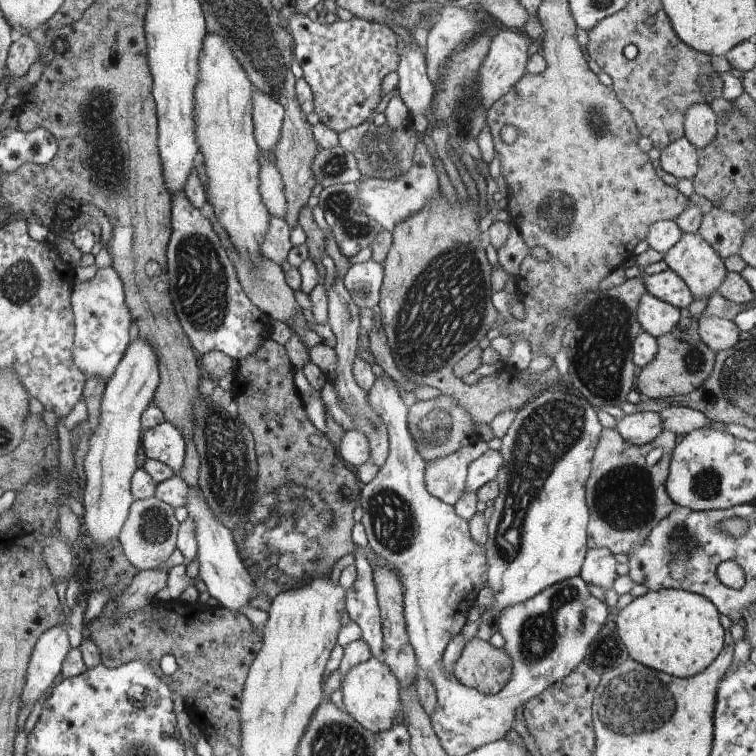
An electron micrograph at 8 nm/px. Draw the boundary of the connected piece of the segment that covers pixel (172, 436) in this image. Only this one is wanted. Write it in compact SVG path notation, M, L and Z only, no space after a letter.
M168 421L156 428L146 430L142 441L148 459L154 459L169 466L176 474L184 466L186 446L180 430Z

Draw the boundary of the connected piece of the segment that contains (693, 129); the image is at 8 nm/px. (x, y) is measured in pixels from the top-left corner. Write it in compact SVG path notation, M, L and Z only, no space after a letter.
M706 103L692 104L685 114L685 137L698 150L712 144L717 136L717 113Z

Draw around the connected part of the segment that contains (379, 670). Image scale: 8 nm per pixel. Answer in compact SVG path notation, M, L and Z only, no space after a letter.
M371 656L366 662L358 664L341 680L344 709L370 732L382 732L394 725L394 718L400 710L400 684L392 669Z

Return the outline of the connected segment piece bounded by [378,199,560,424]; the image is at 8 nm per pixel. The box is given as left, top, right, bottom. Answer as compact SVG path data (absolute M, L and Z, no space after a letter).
M471 199L466 204L450 204L446 200L430 202L418 214L398 224L391 232L393 240L383 264L383 285L378 292L378 310L380 322L384 329L390 352L400 372L410 382L418 386L433 386L442 395L454 399L454 402L464 408L473 423L490 424L498 414L506 410L518 411L528 401L548 388L558 385L560 374L555 362L548 371L542 374L528 374L526 370L513 370L508 365L500 372L484 376L472 385L462 382L454 376L454 368L474 346L488 334L494 326L498 312L492 304L492 286L490 286L490 262L486 258L484 246L480 246L480 201Z

